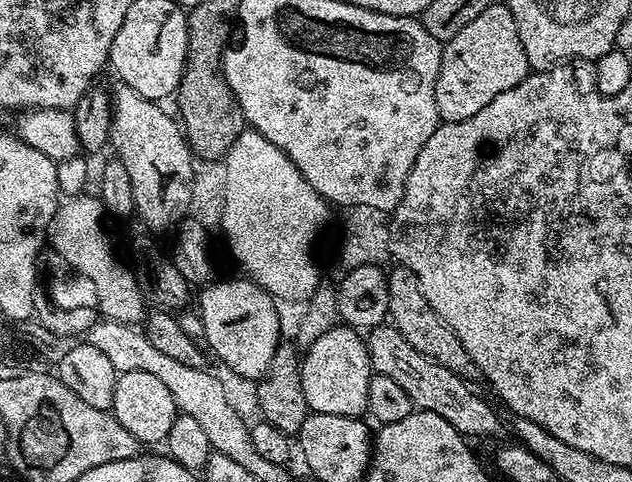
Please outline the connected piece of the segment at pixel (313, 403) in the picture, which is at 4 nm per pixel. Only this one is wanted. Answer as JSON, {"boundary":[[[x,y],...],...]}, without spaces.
{"boundary":[[[338,323],[316,339],[301,358],[302,389],[307,410],[324,415],[361,418],[367,412],[370,356],[359,330]]]}

